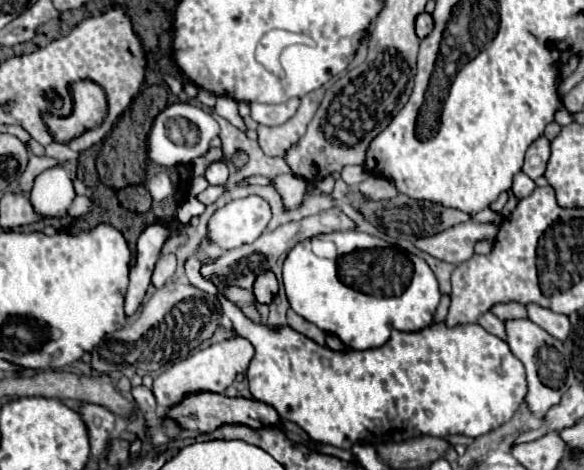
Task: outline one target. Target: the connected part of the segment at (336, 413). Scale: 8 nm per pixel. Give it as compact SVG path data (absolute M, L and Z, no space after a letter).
M189 258L185 262L185 272L193 286L219 298L223 316L231 320L233 330L253 344L255 356L247 368L247 380L253 398L273 406L281 418L299 424L317 442L351 450L359 442L385 444L417 436L445 438L465 434L475 438L509 422L525 400L528 388L523 364L511 354L505 340L489 334L479 324L461 324L451 328L445 322L433 322L417 332L393 330L389 342L373 350L335 352L287 324L269 326L255 324L253 320L245 318L239 306L229 302L215 284L201 278L197 258Z

